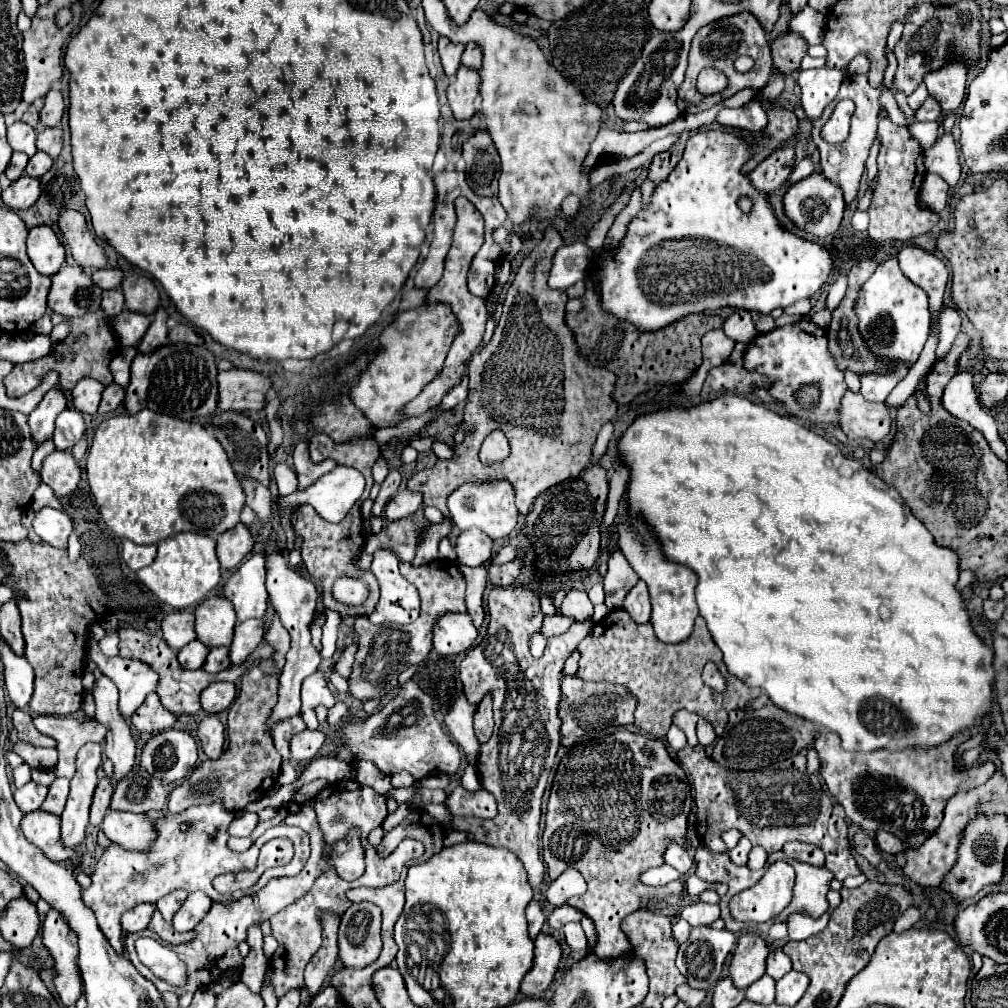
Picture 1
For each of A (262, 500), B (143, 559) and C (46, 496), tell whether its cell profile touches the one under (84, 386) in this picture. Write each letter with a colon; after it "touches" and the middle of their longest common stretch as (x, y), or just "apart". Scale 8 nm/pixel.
A: apart
B: apart
C: apart

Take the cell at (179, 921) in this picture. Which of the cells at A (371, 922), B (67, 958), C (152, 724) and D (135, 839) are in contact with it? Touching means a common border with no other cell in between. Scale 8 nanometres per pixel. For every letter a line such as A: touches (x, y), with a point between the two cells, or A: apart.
A: apart
B: apart
C: apart
D: apart

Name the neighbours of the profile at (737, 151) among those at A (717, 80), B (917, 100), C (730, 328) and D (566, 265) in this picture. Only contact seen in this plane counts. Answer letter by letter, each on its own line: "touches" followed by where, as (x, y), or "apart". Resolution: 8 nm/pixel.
A: apart
B: apart
C: touches (745, 310)
D: touches (589, 265)

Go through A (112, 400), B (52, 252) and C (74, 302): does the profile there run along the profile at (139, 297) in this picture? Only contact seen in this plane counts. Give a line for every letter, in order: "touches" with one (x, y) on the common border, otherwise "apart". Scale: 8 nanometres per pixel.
A: apart
B: apart
C: apart

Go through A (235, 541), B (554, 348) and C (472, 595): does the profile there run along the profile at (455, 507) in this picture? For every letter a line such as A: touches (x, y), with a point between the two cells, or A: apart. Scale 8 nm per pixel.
A: apart
B: touches (482, 481)
C: apart

